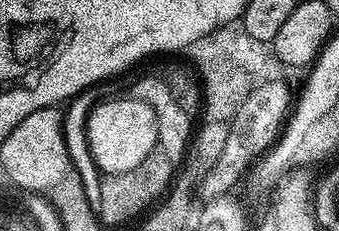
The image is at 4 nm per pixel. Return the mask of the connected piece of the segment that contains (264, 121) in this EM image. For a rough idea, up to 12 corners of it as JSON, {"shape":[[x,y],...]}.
{"shape":[[282,78],[252,90],[200,184],[231,193],[276,143],[294,104]]}

